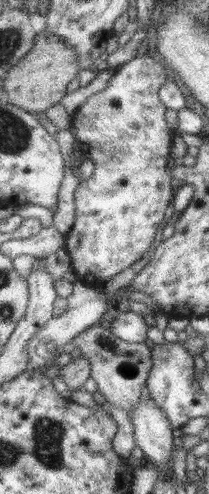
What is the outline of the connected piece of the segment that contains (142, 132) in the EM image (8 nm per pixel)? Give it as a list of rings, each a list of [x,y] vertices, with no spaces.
[[[151,55],[135,56],[118,67],[109,85],[103,91],[91,95],[72,116],[81,151],[85,158],[94,162],[94,174],[82,181],[75,190],[75,223],[65,235],[64,248],[69,252],[78,281],[104,285],[133,265],[148,251],[159,225],[165,219],[169,201],[173,199],[173,178],[167,169],[169,157],[173,156],[173,138],[177,134],[167,126],[166,106],[161,102],[158,92],[166,80],[165,68]]]

